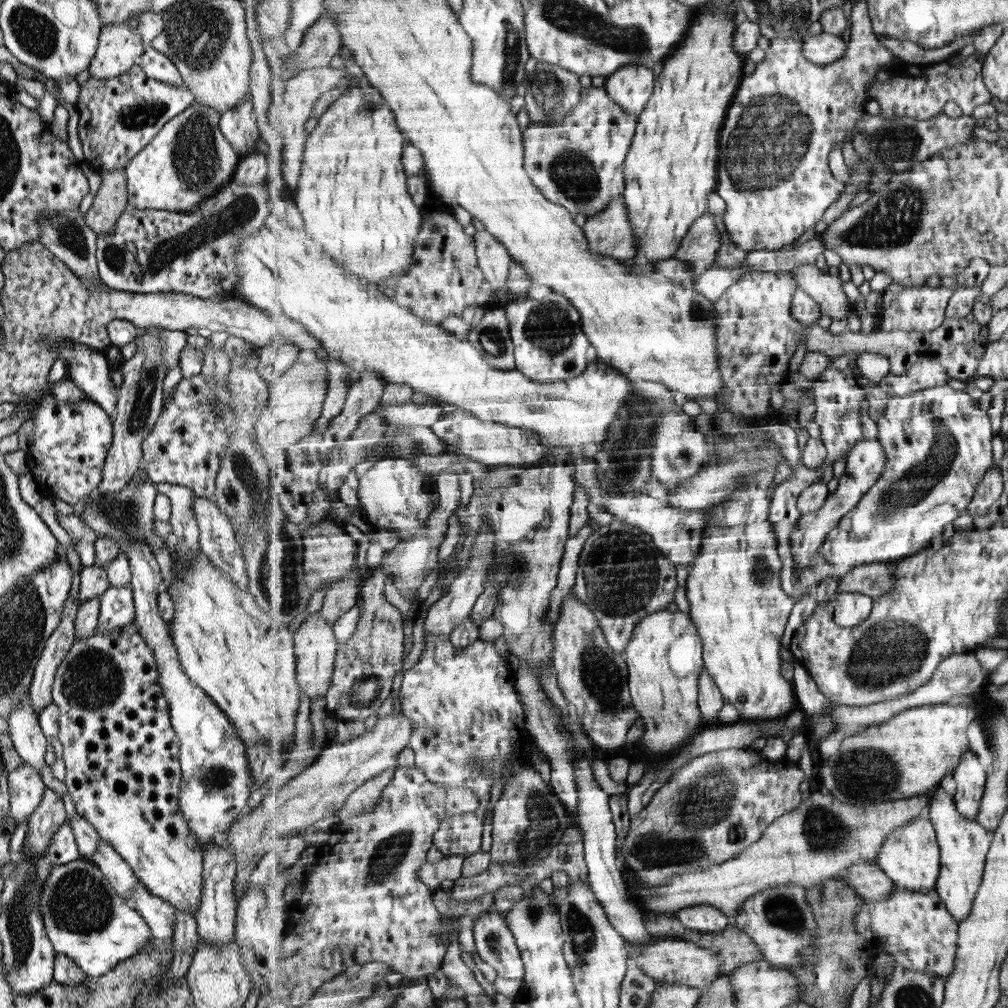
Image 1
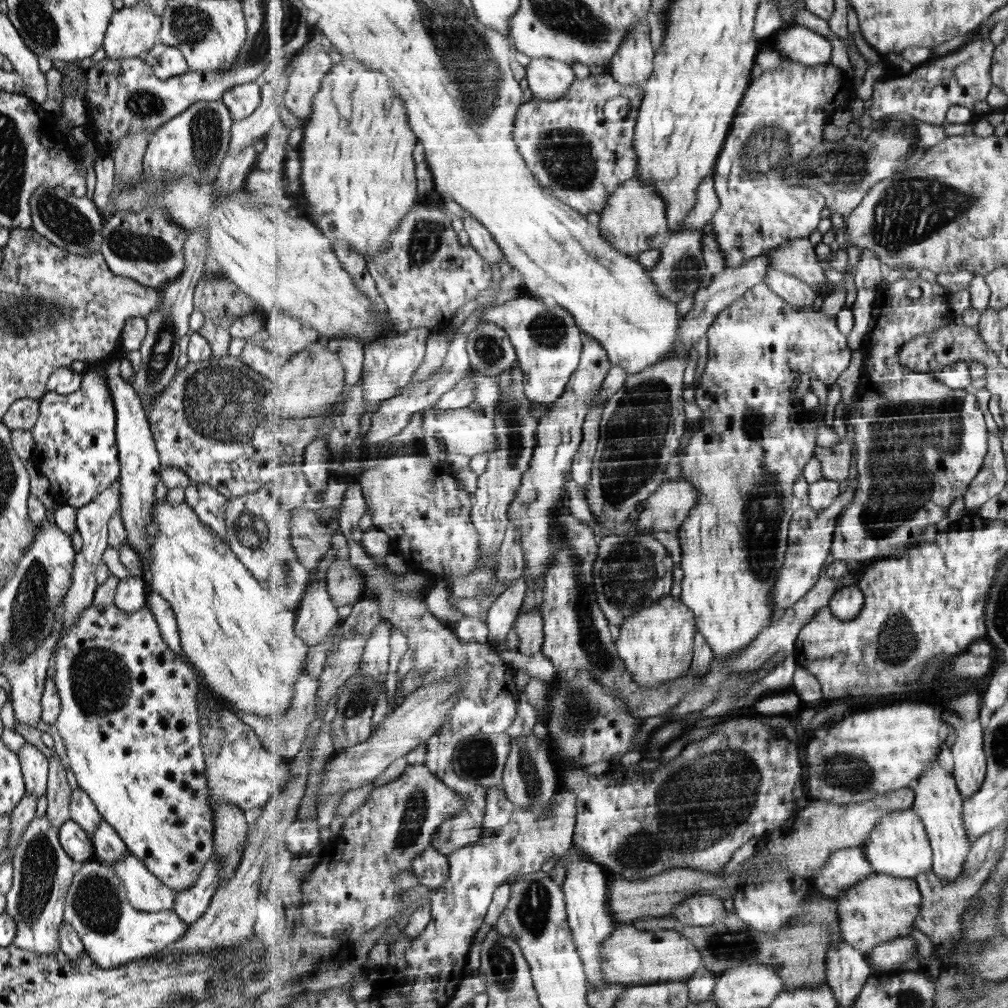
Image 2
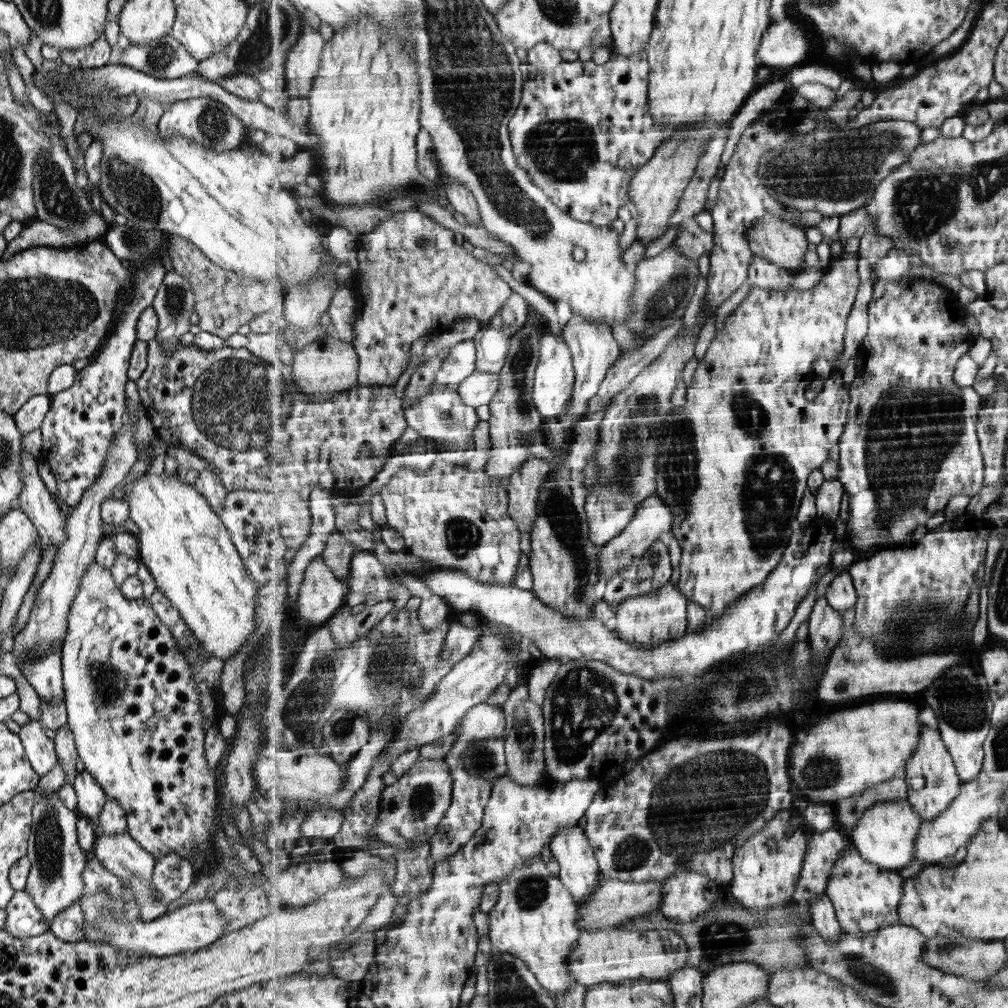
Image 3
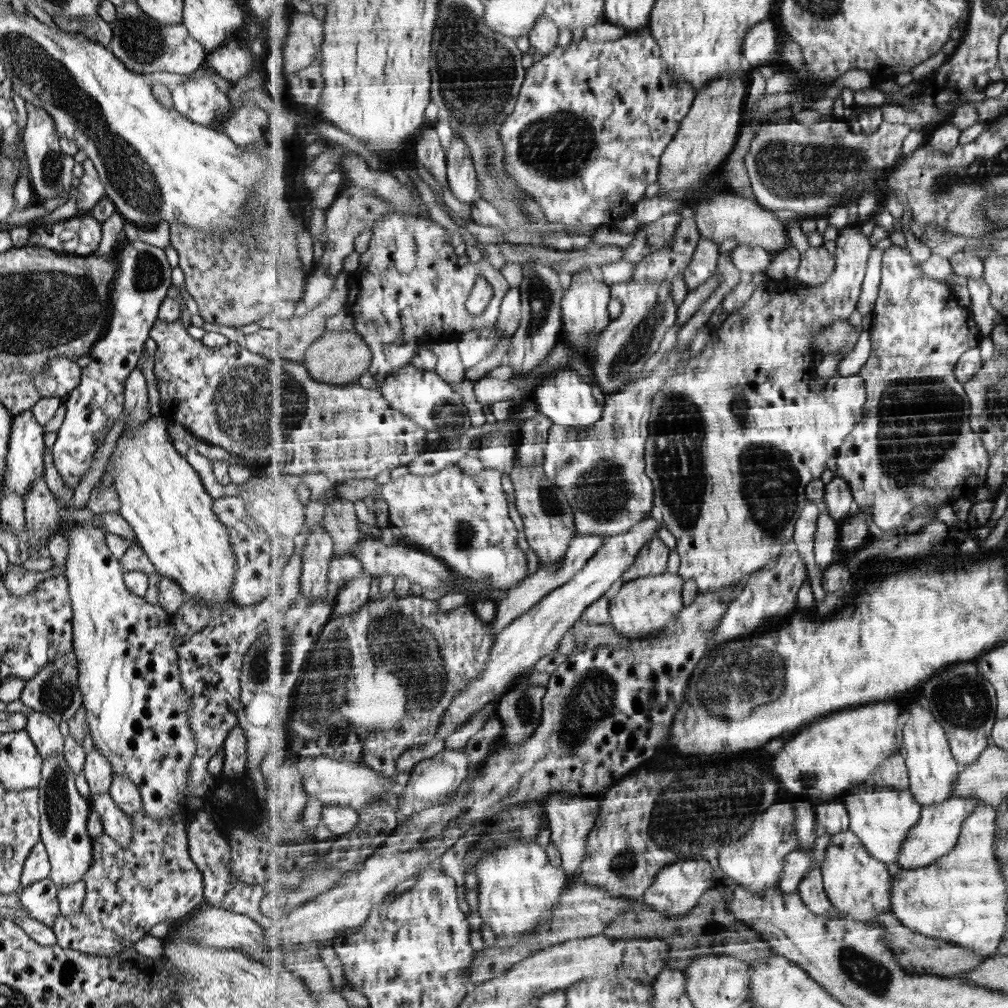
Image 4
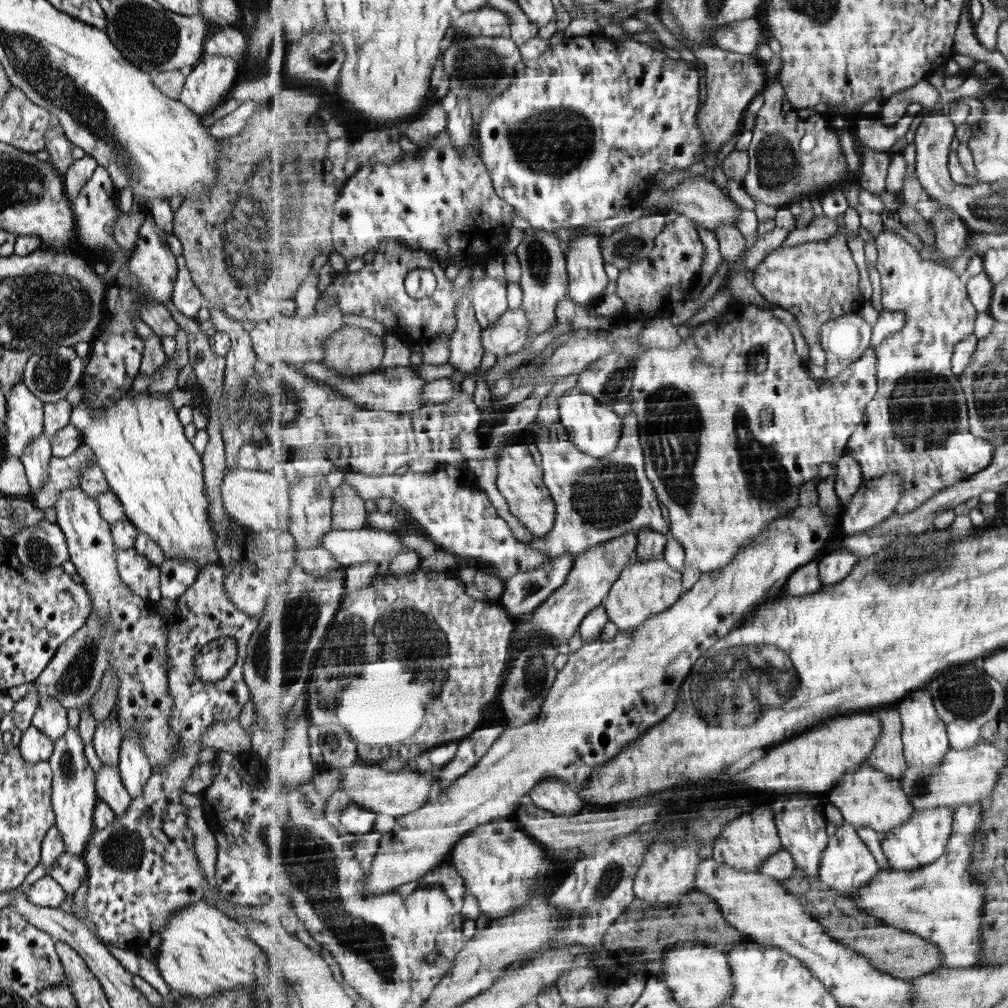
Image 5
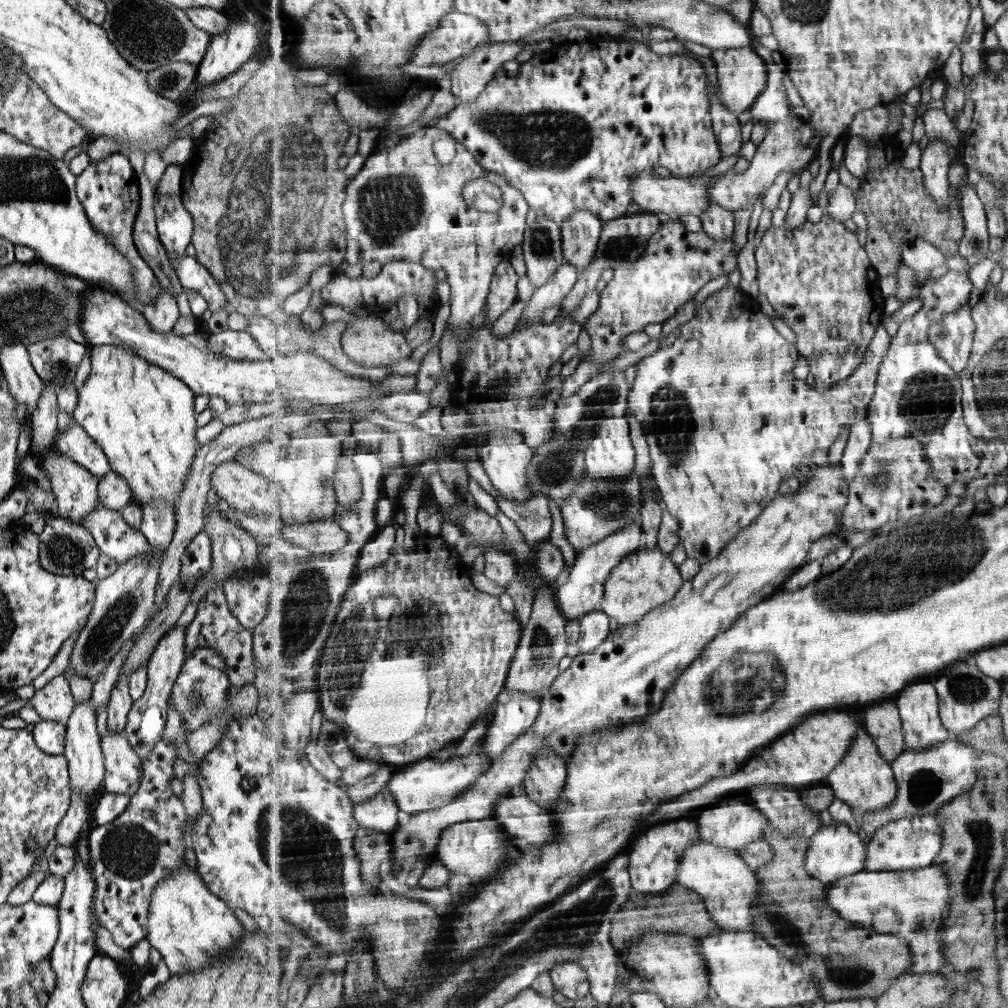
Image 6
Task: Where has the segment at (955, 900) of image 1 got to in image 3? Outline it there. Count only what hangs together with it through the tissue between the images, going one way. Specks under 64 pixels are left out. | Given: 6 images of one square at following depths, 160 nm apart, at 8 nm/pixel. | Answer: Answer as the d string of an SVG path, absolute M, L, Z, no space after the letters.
M925 725L922 726L922 738L920 738L918 750L907 763L904 777L910 786L907 799L922 815L923 821L935 820L942 816L959 796L963 784L954 759L951 757L951 752L942 739L942 733L939 729Z

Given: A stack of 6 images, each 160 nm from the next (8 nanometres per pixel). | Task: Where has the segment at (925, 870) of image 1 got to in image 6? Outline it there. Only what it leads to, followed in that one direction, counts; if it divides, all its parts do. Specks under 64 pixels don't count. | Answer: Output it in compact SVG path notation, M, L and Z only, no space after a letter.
M861 719L858 736L854 740L854 746L845 755L845 759L828 777L829 787L834 791L837 799L846 802L853 811L857 823L861 823L862 818L868 812L887 809L898 796L898 780L895 779L893 767L879 752L874 738L868 733L865 724Z

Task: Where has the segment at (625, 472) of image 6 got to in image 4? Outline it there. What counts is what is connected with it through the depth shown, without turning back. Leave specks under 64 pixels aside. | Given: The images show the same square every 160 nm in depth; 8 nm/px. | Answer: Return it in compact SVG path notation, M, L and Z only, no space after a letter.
M571 368L547 373L542 385L532 391L531 399L537 405L538 411L564 428L587 428L599 422L604 411L604 405L599 404L599 400L593 396L591 385L583 382L581 374Z

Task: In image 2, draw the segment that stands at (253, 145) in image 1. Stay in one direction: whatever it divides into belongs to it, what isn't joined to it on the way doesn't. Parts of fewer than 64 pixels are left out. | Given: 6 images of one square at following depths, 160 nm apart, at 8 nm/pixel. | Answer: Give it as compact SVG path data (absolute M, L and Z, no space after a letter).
M255 82L236 84L222 92L220 100L229 111L232 121L249 116L260 101L260 88Z

